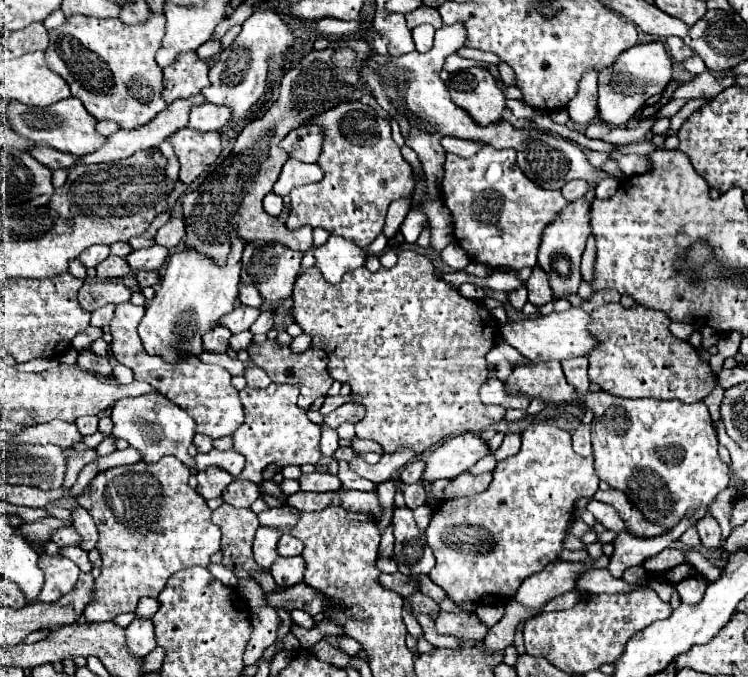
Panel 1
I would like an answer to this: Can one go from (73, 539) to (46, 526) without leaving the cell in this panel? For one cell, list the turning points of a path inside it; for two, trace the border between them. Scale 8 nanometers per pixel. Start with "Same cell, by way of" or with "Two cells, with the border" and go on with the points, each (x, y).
Two cells, with the border (51, 540), (52, 533), (55, 532), (56, 529), (63, 528), (63, 526), (73, 525)

